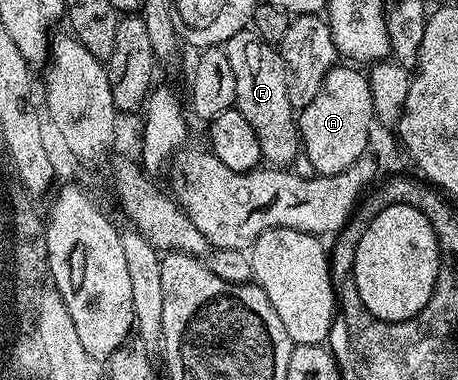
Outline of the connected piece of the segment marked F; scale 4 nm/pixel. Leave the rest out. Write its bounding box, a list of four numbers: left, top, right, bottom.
[225,27,301,166]

